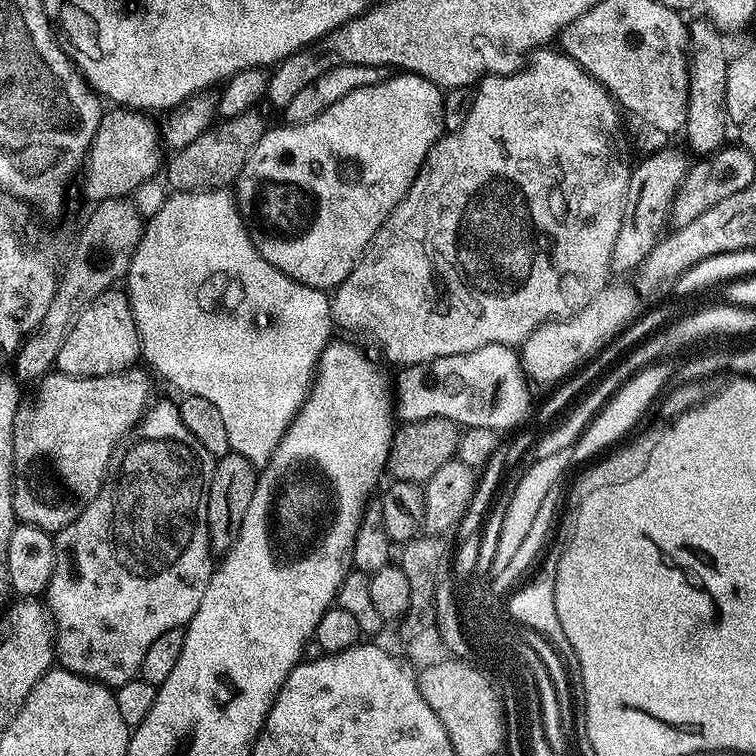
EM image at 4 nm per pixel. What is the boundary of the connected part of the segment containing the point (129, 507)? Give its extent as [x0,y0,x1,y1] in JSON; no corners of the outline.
[46,400,214,690]

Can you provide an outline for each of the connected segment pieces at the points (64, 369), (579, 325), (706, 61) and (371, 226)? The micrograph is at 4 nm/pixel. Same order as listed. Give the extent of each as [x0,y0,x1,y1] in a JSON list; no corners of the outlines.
[[55,290,141,376],[519,283,641,385],[682,18,730,158],[234,74,445,290]]

